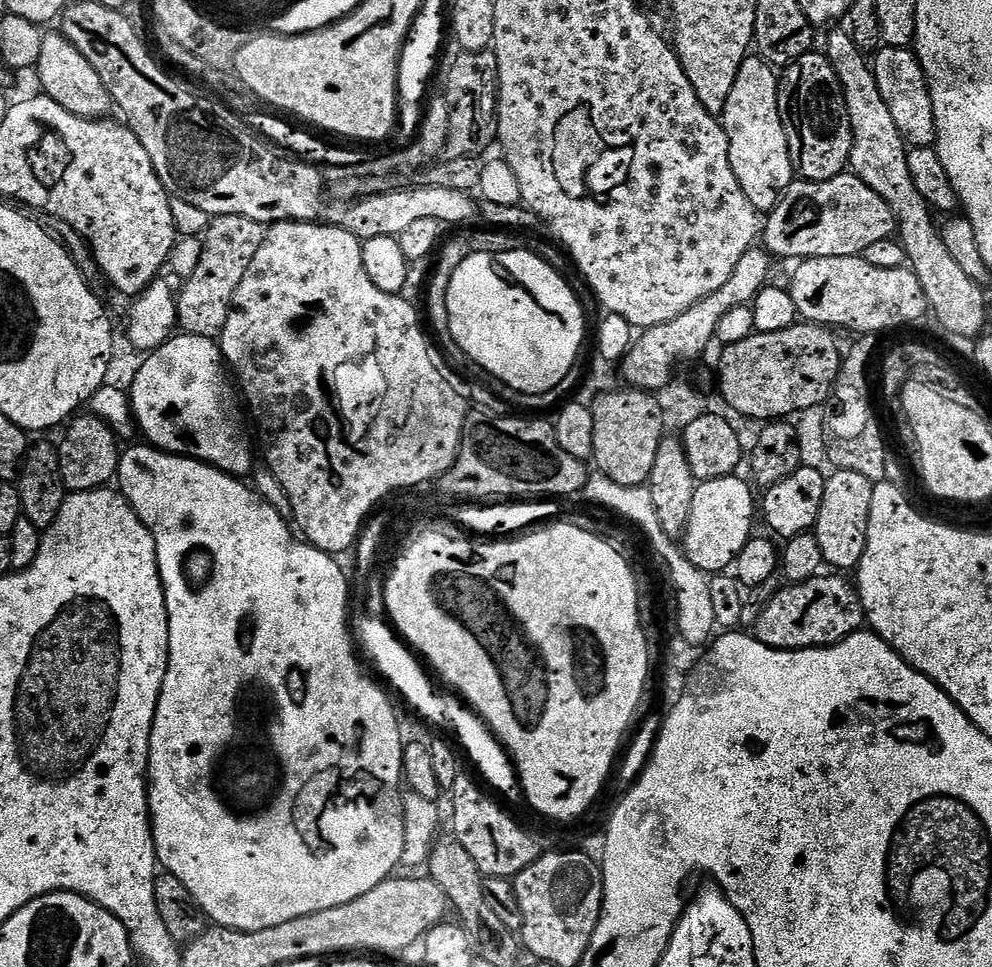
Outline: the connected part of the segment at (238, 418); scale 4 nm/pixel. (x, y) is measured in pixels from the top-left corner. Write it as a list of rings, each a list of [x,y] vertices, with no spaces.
[[[186,333],[173,335],[163,346],[149,353],[144,367],[136,376],[130,391],[131,413],[137,427],[141,432],[143,430],[153,447],[173,455],[191,456],[232,476],[244,478],[253,471],[254,460],[250,440],[246,436],[242,404],[237,389],[223,366],[223,360],[219,343],[215,339]]]

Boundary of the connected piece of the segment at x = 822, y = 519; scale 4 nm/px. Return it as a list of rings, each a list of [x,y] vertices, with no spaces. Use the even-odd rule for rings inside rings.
[[[836,470],[831,474],[833,476],[826,479],[826,494],[822,494],[822,510],[818,510],[814,534],[818,538],[818,546],[822,546],[822,558],[829,569],[855,569],[866,550],[873,481],[857,472]]]

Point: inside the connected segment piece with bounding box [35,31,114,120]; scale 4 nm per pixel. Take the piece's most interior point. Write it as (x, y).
(66, 77)

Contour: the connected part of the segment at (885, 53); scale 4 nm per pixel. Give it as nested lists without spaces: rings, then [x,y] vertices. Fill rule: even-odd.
[[[881,47],[871,61],[872,73],[876,76],[882,99],[902,134],[909,149],[931,148],[936,143],[936,123],[934,122],[934,102],[928,88],[928,75],[922,70],[920,59],[912,48]],[[876,57],[876,60],[875,60]]]

